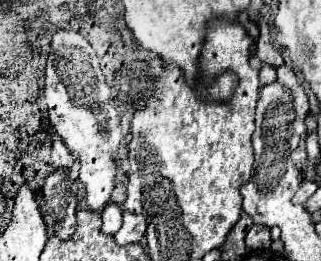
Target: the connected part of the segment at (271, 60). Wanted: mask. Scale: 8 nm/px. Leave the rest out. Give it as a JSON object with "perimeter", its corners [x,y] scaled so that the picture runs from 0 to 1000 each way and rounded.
{"perimeter":[[[810,88],[810,149],[804,149],[804,172],[798,172],[798,211],[816,241],[835,241],[841,257],[866,264],[885,249],[879,234],[879,211],[847,180],[841,165],[841,119],[835,119],[835,96],[829,88]]]}

